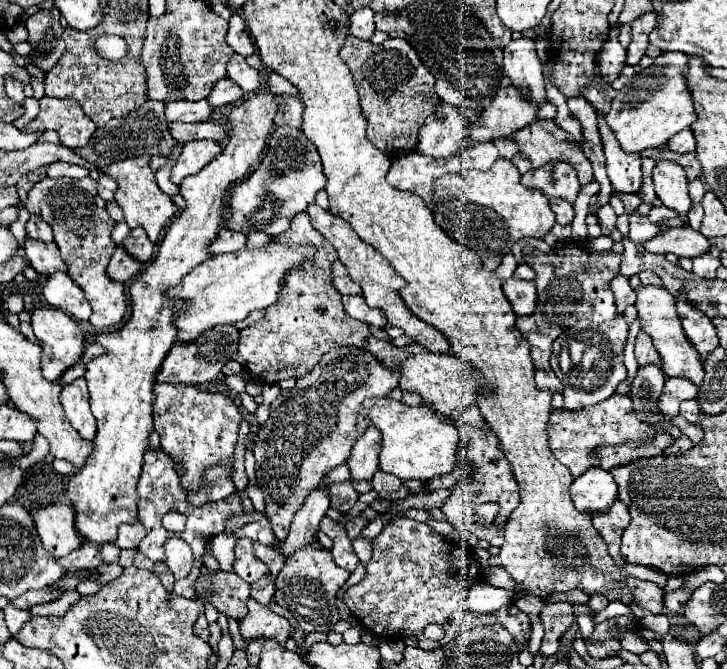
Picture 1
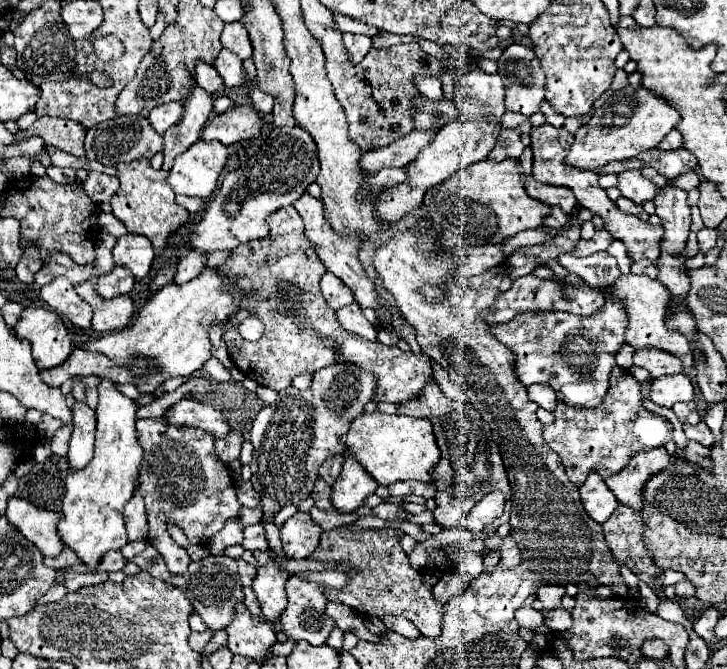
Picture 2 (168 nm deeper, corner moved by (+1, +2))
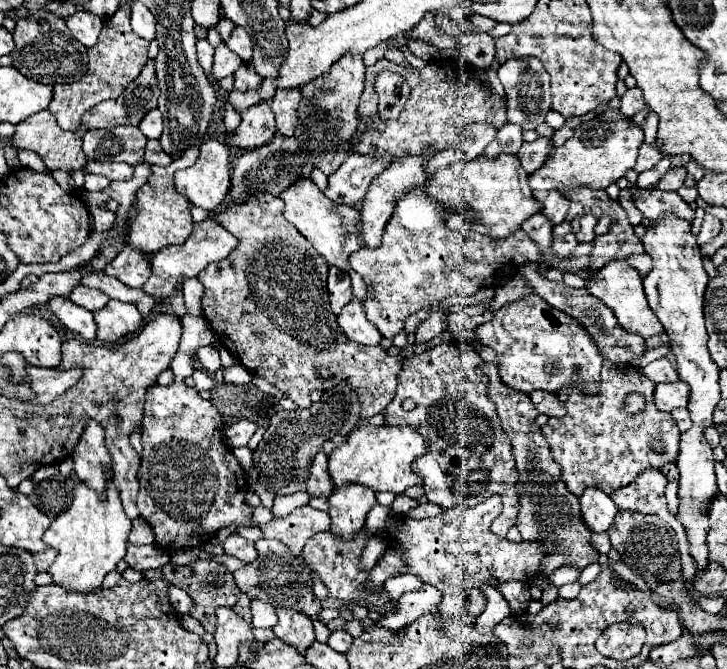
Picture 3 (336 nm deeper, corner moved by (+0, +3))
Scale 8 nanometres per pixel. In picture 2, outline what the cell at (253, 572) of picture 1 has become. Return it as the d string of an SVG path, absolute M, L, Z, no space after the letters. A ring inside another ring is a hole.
M238 558L238 572L240 572L242 586L252 586L252 582L256 578L256 568L252 564L246 564L242 558Z

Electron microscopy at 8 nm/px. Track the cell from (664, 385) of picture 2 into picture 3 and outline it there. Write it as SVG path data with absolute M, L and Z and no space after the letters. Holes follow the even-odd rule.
M685 381L661 383L655 387L655 405L661 411L673 411L677 407L687 407L689 403L689 385Z

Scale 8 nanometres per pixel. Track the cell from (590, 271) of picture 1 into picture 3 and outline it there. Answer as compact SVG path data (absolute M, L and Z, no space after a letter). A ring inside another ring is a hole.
M537 391L537 393L531 393L529 397L539 413L543 413L547 417L563 417L565 415L565 405L557 399L557 395Z

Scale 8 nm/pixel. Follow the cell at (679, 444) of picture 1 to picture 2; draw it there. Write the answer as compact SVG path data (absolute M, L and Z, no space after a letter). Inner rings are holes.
M688 440L684 450L676 450L676 454L680 458L684 458L686 462L694 462L694 464L700 464L704 468L710 468L710 462L708 462L708 448L700 446L698 442L692 442Z

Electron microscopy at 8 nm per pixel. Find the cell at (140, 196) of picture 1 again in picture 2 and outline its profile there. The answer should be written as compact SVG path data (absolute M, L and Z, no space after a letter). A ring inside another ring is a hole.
M140 158L128 164L116 166L116 178L120 180L118 192L112 196L112 214L126 226L130 234L142 234L150 238L156 256L162 254L162 248L166 246L166 238L188 220L188 210L174 202L174 190L168 186L166 178L168 172L154 170L148 162L148 158Z

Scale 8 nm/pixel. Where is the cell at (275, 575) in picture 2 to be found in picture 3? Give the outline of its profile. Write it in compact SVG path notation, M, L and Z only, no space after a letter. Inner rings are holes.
M251 601L251 615L253 627L275 627L277 625L277 613L273 605L265 605L263 601Z

